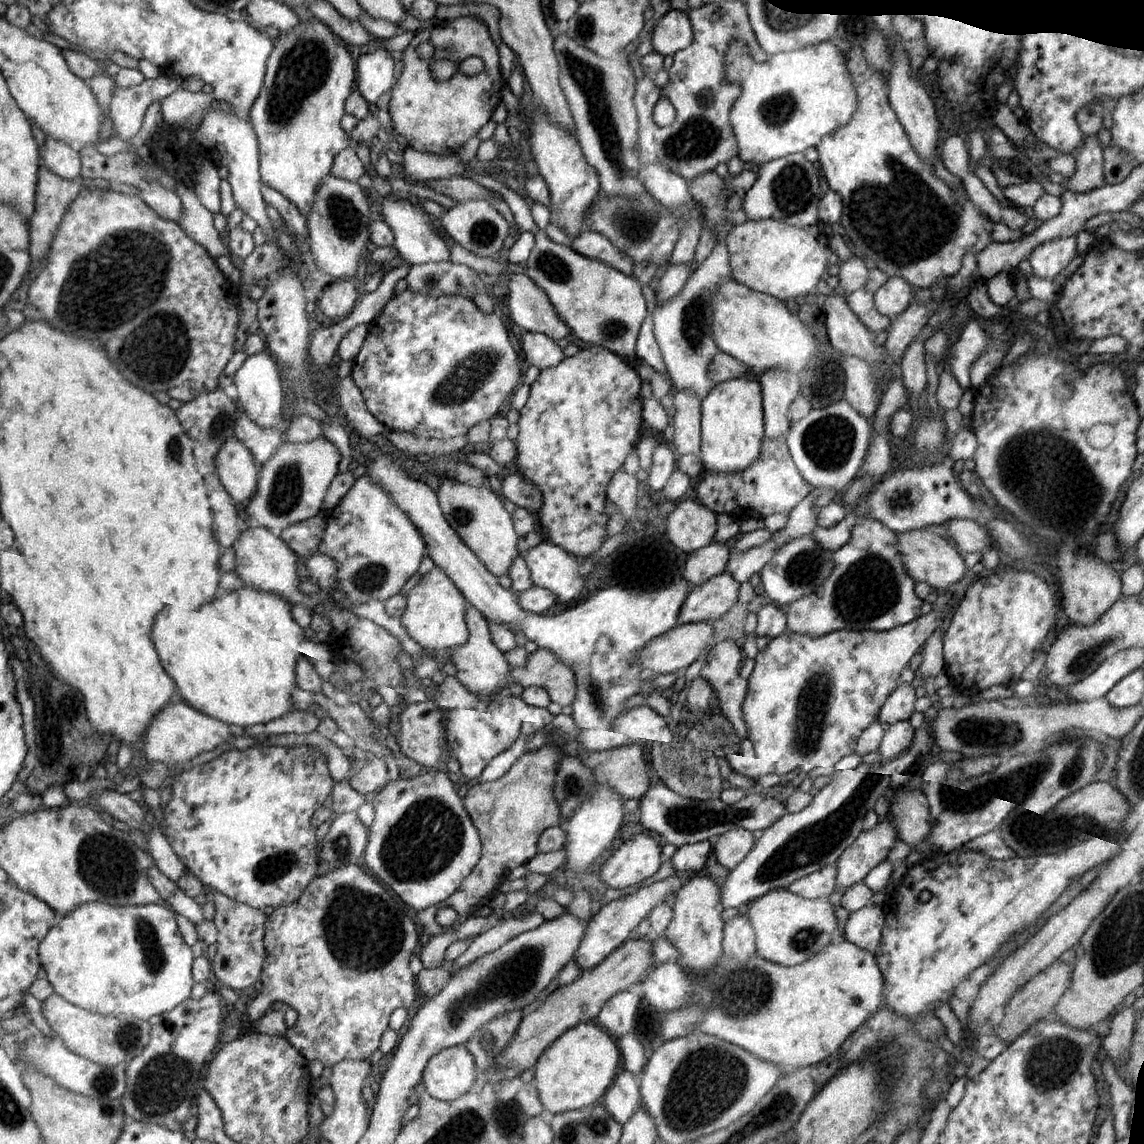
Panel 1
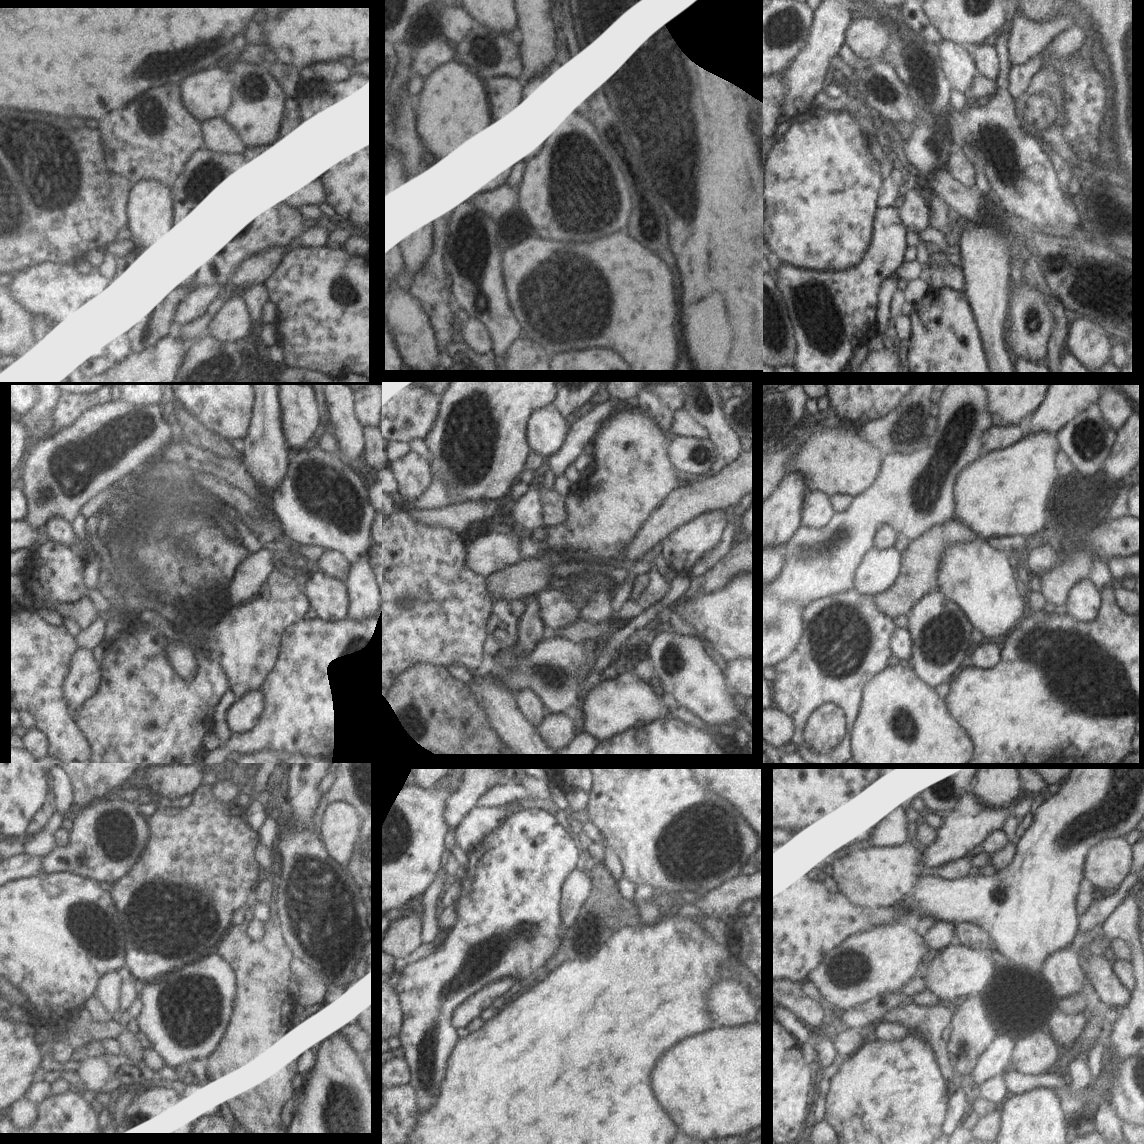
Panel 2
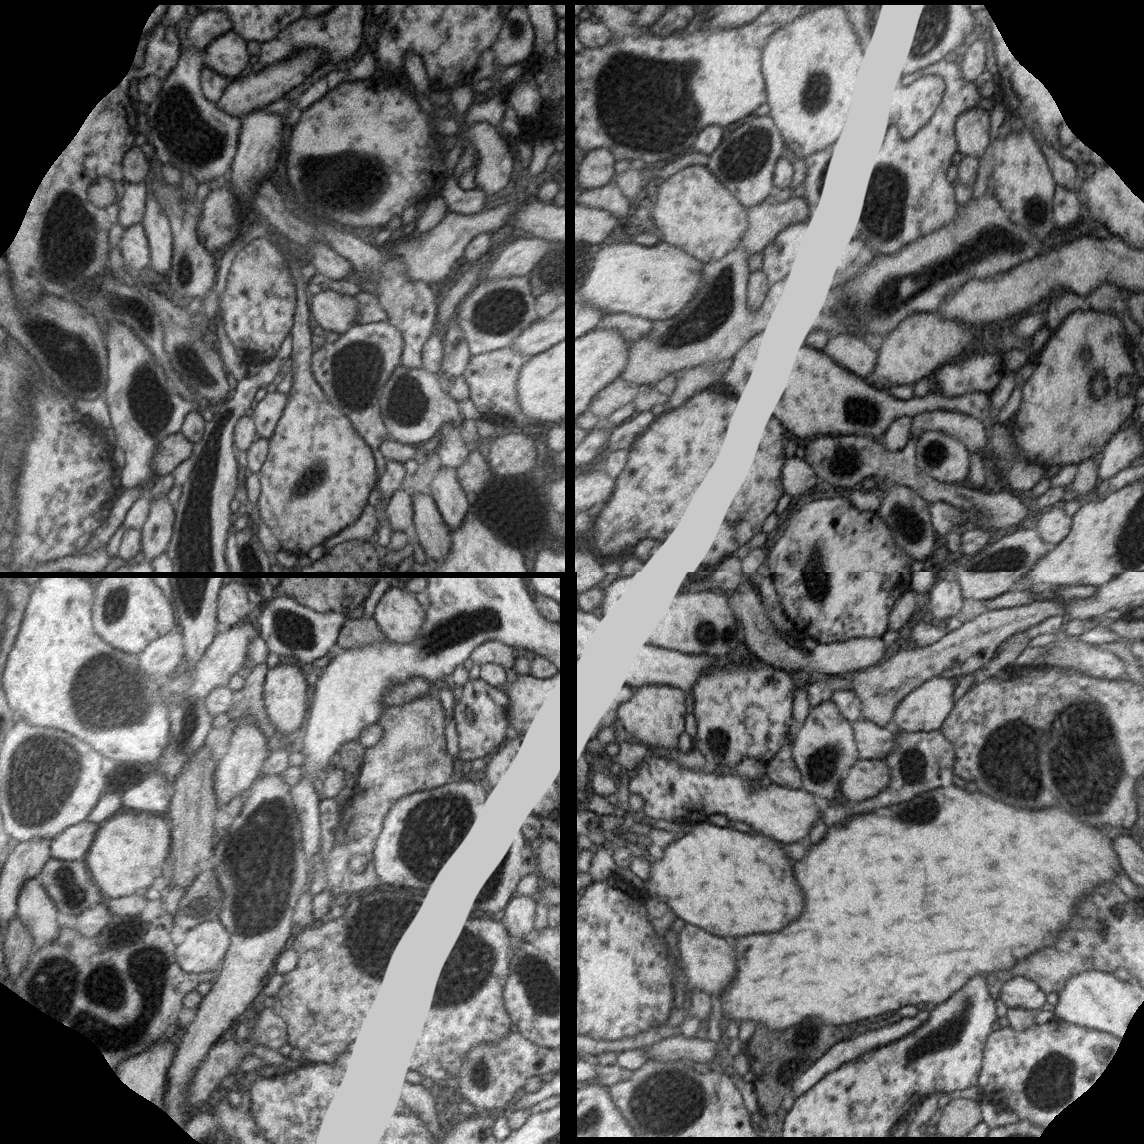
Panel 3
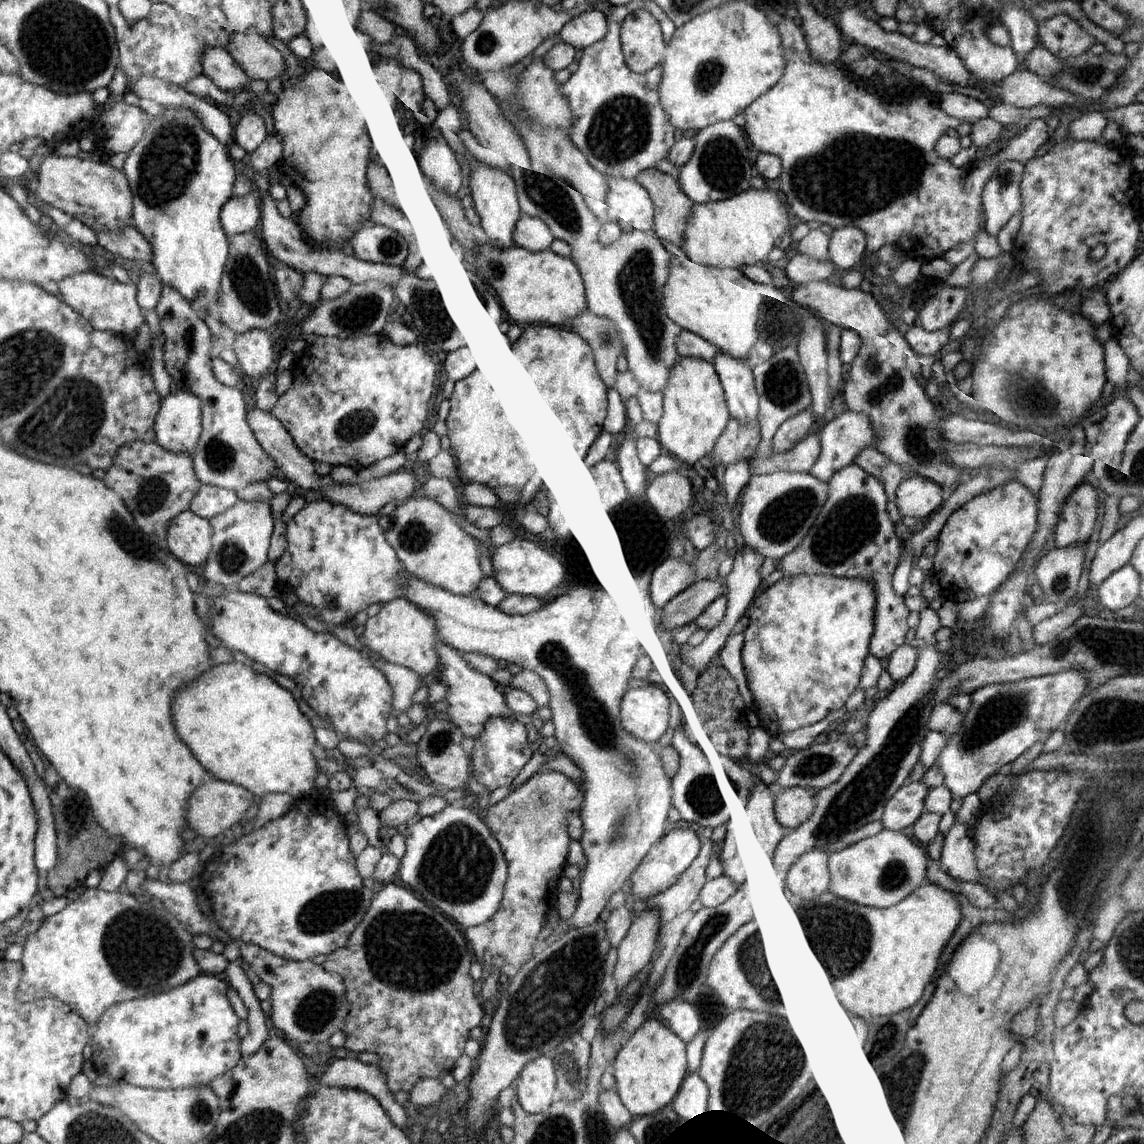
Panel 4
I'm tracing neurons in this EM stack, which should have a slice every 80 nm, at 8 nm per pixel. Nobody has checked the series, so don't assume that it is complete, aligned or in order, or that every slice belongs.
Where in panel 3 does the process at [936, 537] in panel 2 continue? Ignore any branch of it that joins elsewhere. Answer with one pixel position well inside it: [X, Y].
[765, 223]

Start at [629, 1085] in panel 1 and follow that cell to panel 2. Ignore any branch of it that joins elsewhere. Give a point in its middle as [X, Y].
[504, 93]

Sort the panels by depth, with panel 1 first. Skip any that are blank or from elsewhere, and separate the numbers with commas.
1, 3, 4, 2

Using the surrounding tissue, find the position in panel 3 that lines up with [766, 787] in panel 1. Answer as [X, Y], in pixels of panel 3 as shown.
[262, 542]

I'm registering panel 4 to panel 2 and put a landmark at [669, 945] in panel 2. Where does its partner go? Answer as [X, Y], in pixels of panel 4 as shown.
[153, 841]

